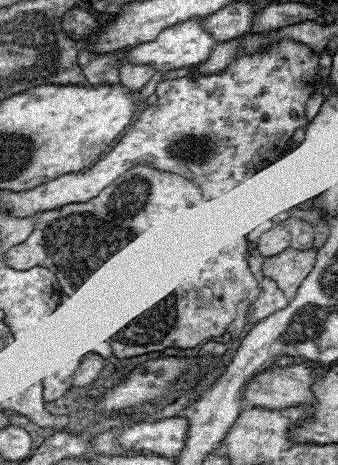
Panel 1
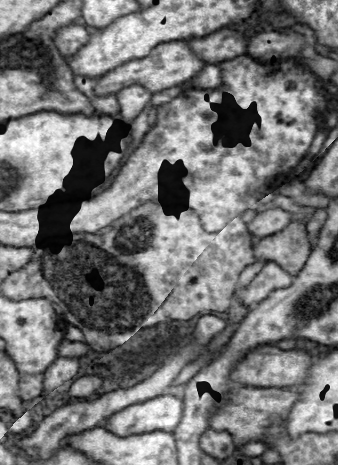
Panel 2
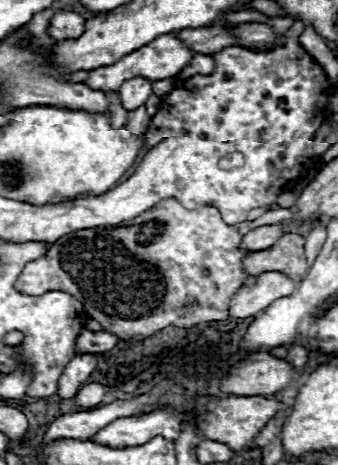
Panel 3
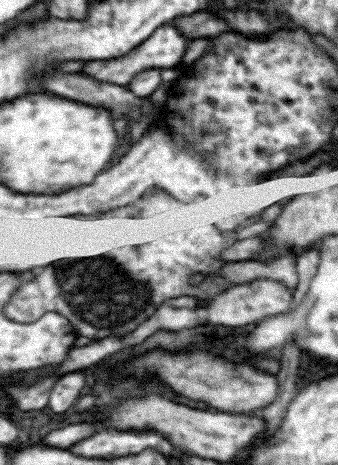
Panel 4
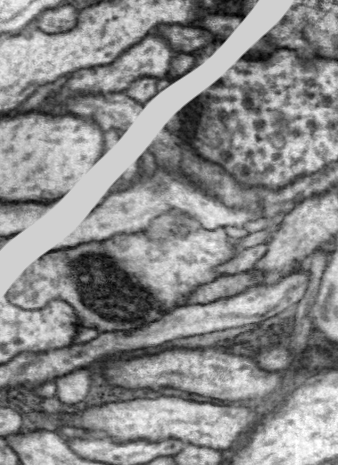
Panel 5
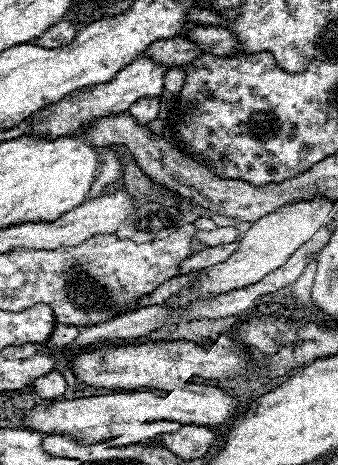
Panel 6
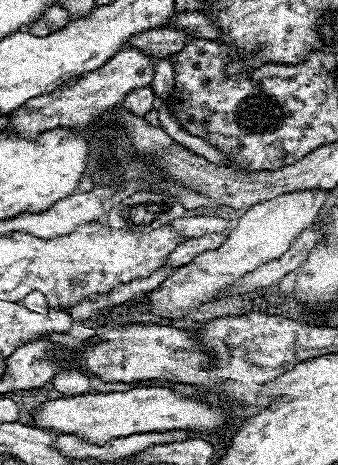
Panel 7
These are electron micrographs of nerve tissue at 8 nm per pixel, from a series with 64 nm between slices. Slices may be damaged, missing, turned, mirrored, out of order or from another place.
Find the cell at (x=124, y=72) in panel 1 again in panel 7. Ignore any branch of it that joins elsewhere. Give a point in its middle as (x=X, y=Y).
(x=140, y=102)

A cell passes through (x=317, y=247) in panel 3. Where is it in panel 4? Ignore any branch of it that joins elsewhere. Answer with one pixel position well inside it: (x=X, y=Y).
(x=307, y=265)

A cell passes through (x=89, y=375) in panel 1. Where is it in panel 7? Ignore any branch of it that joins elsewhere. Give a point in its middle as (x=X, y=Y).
(x=71, y=383)

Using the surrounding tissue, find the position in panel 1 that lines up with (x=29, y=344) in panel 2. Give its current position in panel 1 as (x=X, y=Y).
(x=25, y=315)

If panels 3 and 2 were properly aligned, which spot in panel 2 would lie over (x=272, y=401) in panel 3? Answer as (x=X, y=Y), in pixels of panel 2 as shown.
(x=272, y=391)

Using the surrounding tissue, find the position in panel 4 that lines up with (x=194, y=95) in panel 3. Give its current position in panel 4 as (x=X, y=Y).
(x=201, y=79)

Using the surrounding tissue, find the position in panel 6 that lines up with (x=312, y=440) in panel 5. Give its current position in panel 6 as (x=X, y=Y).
(x=314, y=426)

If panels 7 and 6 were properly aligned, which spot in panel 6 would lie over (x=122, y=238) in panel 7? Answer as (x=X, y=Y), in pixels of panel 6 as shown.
(x=127, y=251)

